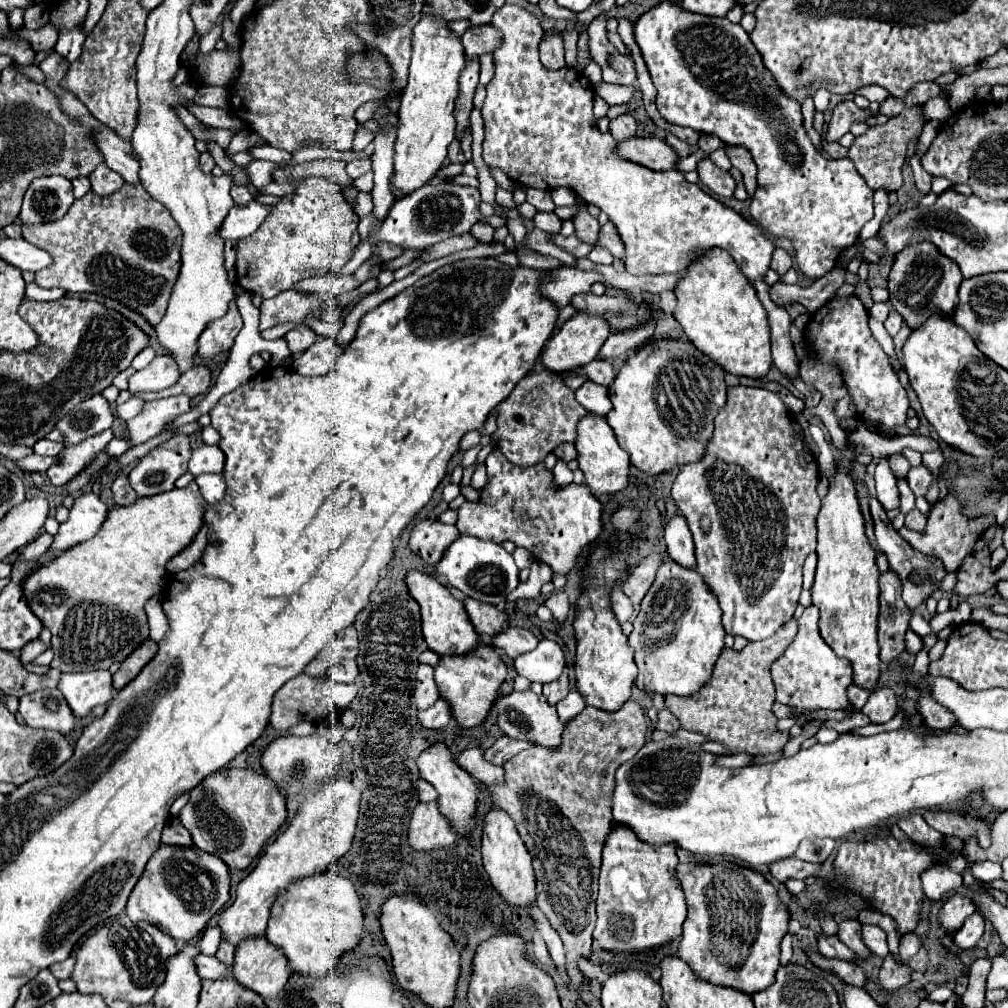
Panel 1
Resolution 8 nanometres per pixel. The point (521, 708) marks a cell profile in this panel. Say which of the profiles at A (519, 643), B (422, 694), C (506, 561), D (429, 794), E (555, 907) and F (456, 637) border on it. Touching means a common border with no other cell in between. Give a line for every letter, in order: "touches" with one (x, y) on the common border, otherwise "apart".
A: apart
B: apart
C: apart
D: apart
E: touches (555, 746)
F: apart

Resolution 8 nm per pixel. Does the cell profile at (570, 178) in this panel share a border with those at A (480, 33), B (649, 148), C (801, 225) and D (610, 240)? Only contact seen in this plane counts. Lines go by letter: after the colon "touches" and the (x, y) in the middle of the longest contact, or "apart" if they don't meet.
A: touches (500, 34)
B: touches (640, 164)
C: touches (764, 231)
D: touches (619, 237)

